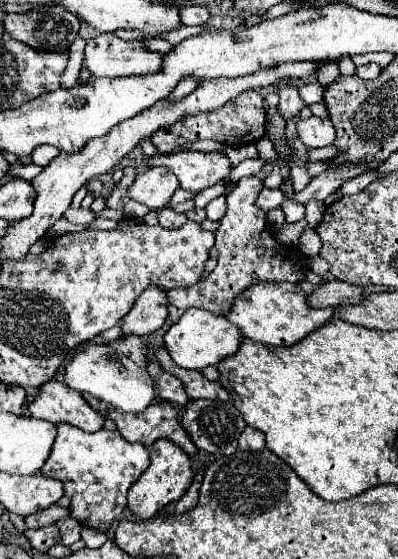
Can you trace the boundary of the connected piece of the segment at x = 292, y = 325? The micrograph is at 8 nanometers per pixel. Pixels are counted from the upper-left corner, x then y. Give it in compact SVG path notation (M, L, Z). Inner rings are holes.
M265 281L249 285L241 295L237 295L231 311L225 317L243 333L243 337L263 343L267 347L277 347L277 345L295 345L305 335L327 323L331 315L333 315L331 307L311 309L307 305L307 293L297 283Z

